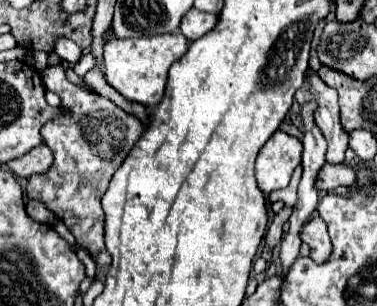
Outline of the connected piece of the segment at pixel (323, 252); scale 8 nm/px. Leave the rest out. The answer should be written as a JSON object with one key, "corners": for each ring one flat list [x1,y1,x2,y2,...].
{"corners":[[312,215,312,219,302,227,300,239,310,245,310,257,314,263,326,263,328,257,332,255,332,241,328,235,326,223,318,217]]}

